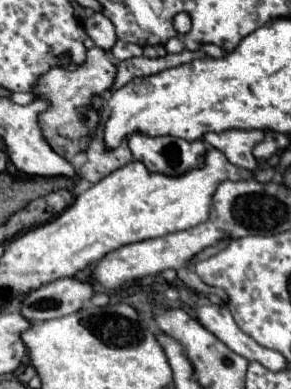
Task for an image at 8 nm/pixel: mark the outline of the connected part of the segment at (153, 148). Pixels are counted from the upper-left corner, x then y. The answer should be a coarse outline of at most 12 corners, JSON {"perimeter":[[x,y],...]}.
{"perimeter":[[133,133],[129,149],[149,173],[205,165],[203,141]]}

